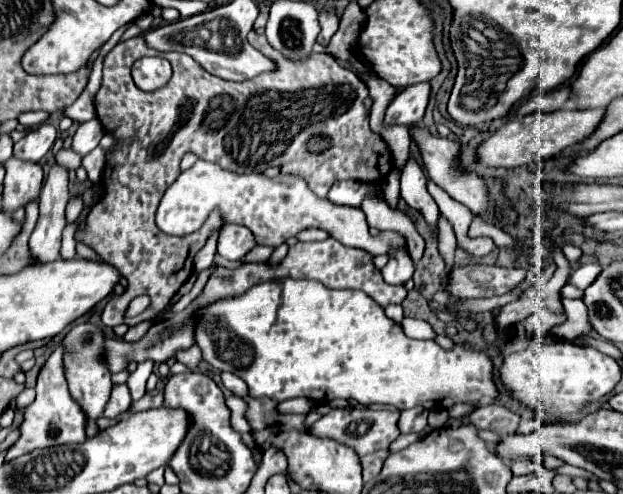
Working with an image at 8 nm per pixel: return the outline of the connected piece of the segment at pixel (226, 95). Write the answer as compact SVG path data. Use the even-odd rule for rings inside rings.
M252 30L247 35L247 41L262 55L268 55L272 61L276 61L276 71L260 73L254 79L232 83L224 81L220 77L210 75L204 71L192 57L184 53L162 53L156 49L146 47L142 37L128 39L118 43L106 57L104 57L104 75L100 91L96 93L94 107L96 117L100 119L106 133L110 133L116 139L116 145L112 151L106 151L106 167L100 181L100 201L90 209L86 223L88 229L84 235L78 235L84 243L88 243L106 263L114 265L128 281L122 295L112 295L102 311L104 325L118 325L126 323L129 327L148 321L156 317L178 293L182 283L192 275L194 271L194 255L204 247L208 235L212 229L220 227L220 213L212 211L212 215L204 221L204 225L190 233L190 235L166 235L156 227L154 215L158 209L158 203L164 195L164 191L172 185L172 181L178 179L181 173L180 162L184 153L192 151L204 161L218 163L220 167L234 171L234 173L262 173L264 169L276 165L286 175L300 175L308 183L308 187L318 195L326 197L330 185L334 181L342 179L354 179L354 181L382 181L390 169L392 169L392 155L388 145L380 135L374 133L368 127L368 107L364 99L368 97L368 87L362 79L358 79L356 73L340 65L334 57L326 53L312 53L308 61L304 63L292 63L286 57L282 57L278 51L270 47L265 34L258 34ZM146 55L158 55L170 61L172 65L172 79L166 83L166 87L160 87L156 91L142 91L136 87L130 75L130 67L136 59ZM148 295L150 307L140 313L138 317L124 319L124 311L128 303L138 297Z

